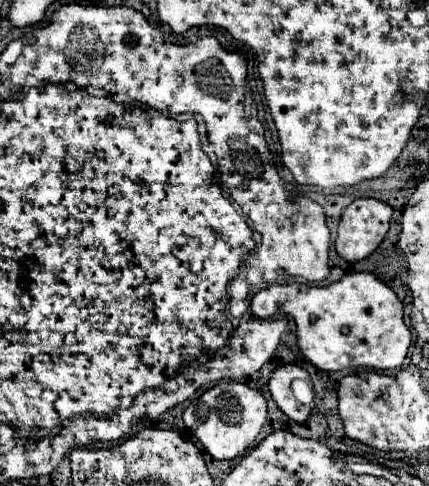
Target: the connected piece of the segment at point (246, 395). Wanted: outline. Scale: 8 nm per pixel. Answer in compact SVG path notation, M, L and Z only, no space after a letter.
M222 381L186 407L184 423L214 459L234 459L254 447L256 437L266 423L266 399L258 389L252 389L246 383Z

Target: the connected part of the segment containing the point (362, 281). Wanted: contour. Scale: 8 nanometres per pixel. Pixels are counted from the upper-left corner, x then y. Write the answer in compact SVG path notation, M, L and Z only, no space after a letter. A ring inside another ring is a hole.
M358 271L348 273L340 281L324 285L324 287L312 287L306 283L286 283L286 285L270 285L258 293L254 293L250 301L250 309L256 317L272 317L276 313L292 315L296 321L296 337L298 347L302 355L322 371L342 371L346 367L374 367L374 369L398 369L408 353L408 347L412 345L412 335L402 319L402 303L396 297L396 293L378 281L372 273ZM342 327L348 329L348 333L342 333Z

